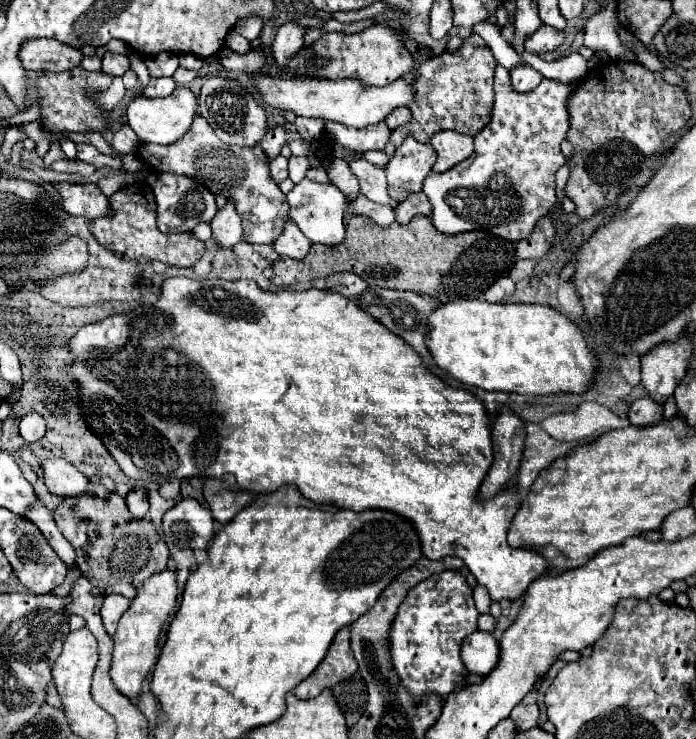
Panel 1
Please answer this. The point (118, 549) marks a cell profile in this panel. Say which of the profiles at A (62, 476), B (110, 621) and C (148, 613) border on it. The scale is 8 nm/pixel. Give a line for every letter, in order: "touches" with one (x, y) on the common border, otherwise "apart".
A: touches (79, 495)
B: touches (119, 595)
C: touches (145, 581)

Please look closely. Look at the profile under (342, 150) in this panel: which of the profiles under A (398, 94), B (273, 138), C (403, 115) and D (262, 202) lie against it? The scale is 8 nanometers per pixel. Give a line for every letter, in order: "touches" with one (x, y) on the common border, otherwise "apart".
A: touches (353, 126)
B: apart
C: touches (387, 126)
D: apart

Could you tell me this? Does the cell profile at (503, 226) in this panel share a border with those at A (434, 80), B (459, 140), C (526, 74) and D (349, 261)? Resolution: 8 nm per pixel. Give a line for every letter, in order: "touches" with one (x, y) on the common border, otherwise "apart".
A: touches (493, 102)
B: touches (459, 162)
C: touches (516, 91)
D: touches (444, 233)

